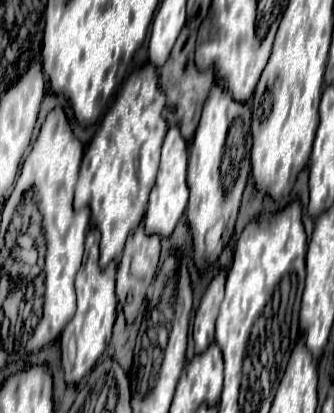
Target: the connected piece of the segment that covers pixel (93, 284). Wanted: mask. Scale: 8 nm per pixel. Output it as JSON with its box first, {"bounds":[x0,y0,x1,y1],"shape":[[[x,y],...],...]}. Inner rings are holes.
{"bounds":[61,228,117,386],"shape":[[[91,228],[85,240],[85,256],[83,256],[83,266],[77,274],[75,288],[77,288],[77,314],[73,320],[65,326],[61,334],[61,360],[63,360],[63,370],[65,370],[65,380],[67,384],[75,386],[79,380],[93,370],[97,364],[99,356],[105,352],[115,316],[117,316],[117,298],[115,298],[115,274],[117,274],[117,264],[111,262],[107,268],[99,266],[99,232],[97,228]]]}

